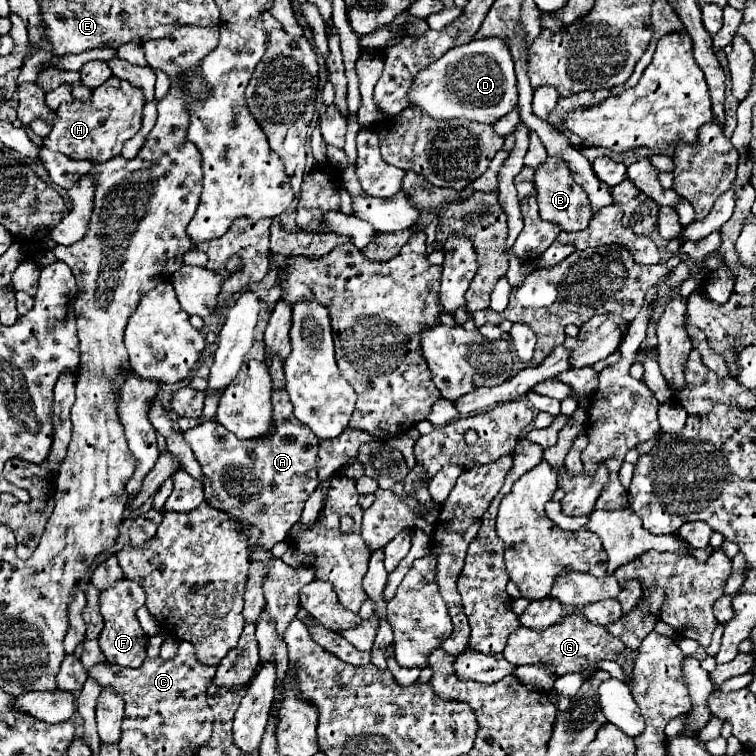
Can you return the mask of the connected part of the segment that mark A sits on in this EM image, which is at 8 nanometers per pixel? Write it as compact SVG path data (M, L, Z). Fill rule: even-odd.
M284 388L272 390L272 432L268 436L252 438L252 440L240 440L234 434L230 434L224 426L218 422L202 422L196 428L190 428L182 432L186 444L192 448L198 464L202 466L204 478L206 478L206 500L218 498L222 502L222 510L230 510L230 514L238 514L238 518L246 518L254 526L254 542L260 546L266 546L268 550L284 540L292 528L300 520L304 502L308 494L316 488L318 484L318 474L316 474L316 454L318 454L318 444L320 438L302 422L292 412L292 402L290 396Z

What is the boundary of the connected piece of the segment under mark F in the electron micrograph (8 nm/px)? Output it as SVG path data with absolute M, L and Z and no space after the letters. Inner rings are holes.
M118 580L114 586L106 588L100 592L100 614L104 618L104 630L98 636L100 642L100 650L106 656L108 662L118 664L118 666L126 666L126 668L138 668L142 666L144 658L146 658L146 640L144 632L138 624L136 618L136 610L140 606L144 606L146 594L142 590L142 586L138 586L138 582L134 580Z

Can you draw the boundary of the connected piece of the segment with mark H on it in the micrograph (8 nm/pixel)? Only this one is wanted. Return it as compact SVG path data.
M116 76L108 78L100 88L92 90L88 102L68 102L58 110L58 122L52 126L52 132L44 138L44 146L62 152L76 160L104 162L114 154L120 154L122 144L140 130L142 122L142 94L138 88Z

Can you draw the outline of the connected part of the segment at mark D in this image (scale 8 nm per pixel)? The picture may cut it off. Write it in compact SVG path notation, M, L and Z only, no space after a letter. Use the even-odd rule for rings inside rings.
M486 38L448 50L418 72L408 90L408 100L410 106L420 108L422 114L428 114L434 120L466 118L484 124L496 122L518 104L514 62L508 46L498 38ZM446 74L454 78L446 78Z

